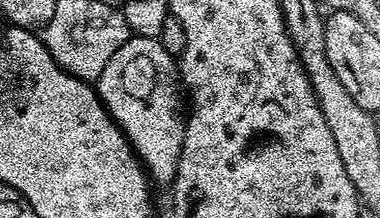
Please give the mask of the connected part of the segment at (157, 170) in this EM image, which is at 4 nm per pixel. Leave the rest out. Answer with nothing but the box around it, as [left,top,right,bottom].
[96,36,187,187]

